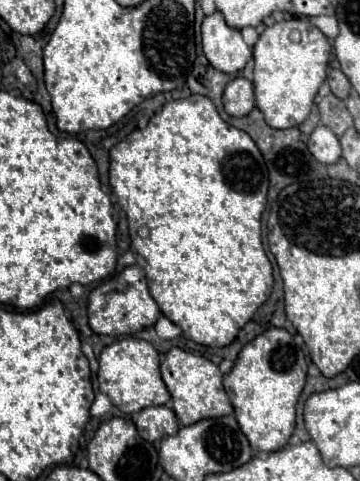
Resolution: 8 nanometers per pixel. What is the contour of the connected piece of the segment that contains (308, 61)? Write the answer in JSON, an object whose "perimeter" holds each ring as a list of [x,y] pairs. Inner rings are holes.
{"perimeter":[[[282,19],[266,27],[254,45],[254,95],[256,107],[274,129],[300,125],[326,79],[332,47],[324,33],[308,19]]]}

